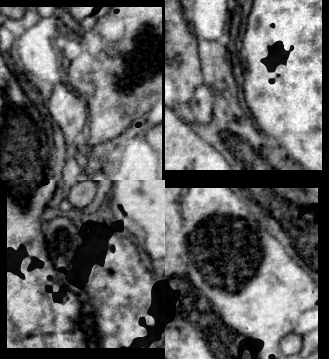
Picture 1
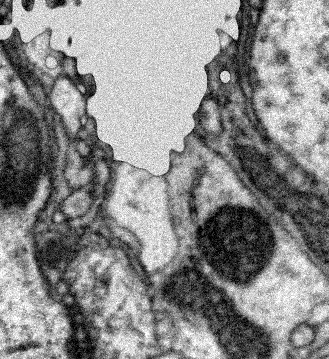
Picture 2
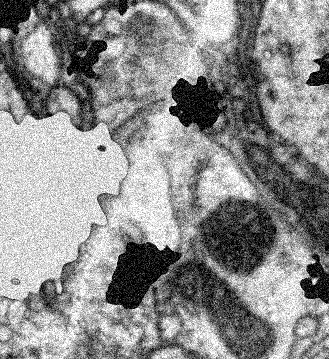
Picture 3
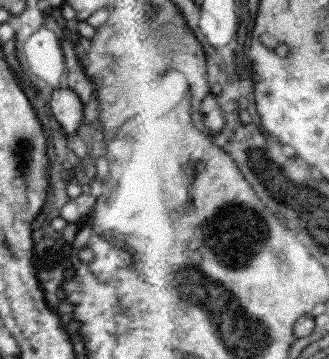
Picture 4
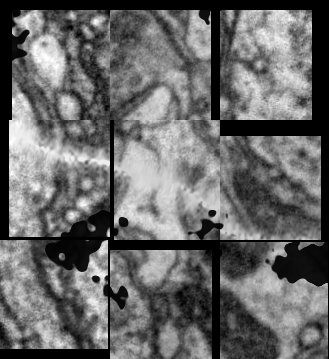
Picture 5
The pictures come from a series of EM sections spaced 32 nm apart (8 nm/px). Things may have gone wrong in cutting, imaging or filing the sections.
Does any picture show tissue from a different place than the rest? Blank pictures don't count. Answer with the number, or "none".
none

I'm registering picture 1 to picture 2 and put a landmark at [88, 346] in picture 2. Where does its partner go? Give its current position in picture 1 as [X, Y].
[94, 334]

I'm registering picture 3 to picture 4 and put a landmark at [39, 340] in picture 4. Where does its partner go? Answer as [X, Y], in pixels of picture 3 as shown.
[37, 341]

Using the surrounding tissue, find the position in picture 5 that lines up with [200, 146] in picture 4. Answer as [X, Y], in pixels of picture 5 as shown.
[198, 151]

